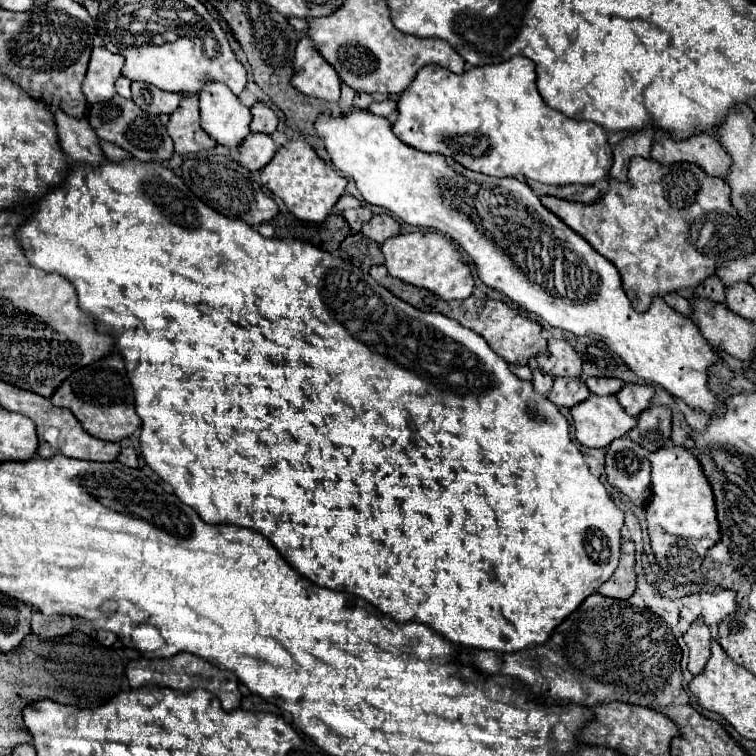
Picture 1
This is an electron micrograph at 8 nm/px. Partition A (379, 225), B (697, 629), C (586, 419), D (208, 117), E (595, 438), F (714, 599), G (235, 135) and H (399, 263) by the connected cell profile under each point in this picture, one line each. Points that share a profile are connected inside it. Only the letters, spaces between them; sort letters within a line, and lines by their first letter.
A
B
C E
D G
F
H

